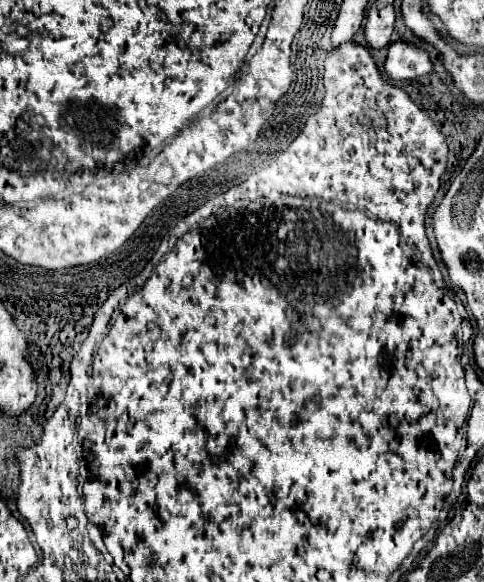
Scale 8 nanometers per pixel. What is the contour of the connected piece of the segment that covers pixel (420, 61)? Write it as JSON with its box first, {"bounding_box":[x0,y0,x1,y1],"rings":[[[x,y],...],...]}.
{"bounding_box":[385,42,433,82],"rings":[[[395,42],[389,46],[385,58],[385,74],[393,82],[401,80],[415,80],[433,70],[425,48],[411,46],[405,42]]]}

